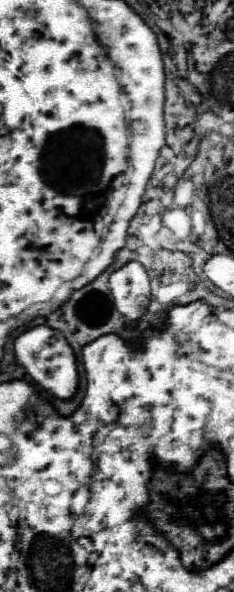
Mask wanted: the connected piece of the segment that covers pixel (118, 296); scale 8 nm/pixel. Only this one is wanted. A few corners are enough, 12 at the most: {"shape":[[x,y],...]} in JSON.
{"shape":[[140,262],[110,274],[114,307],[136,322],[150,302]]}

